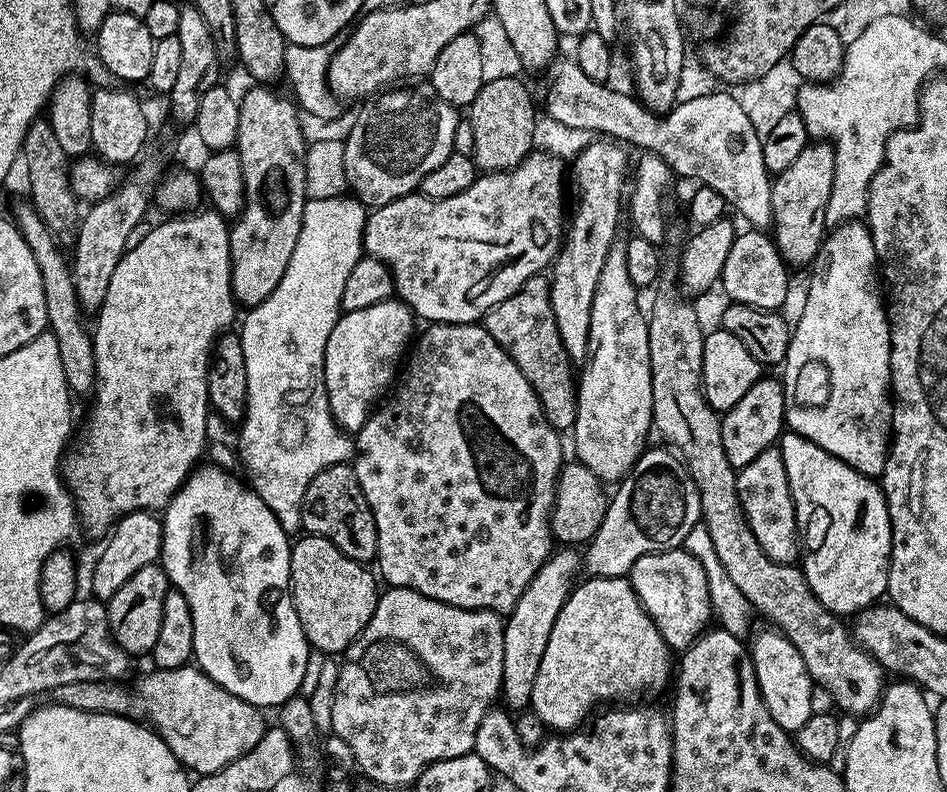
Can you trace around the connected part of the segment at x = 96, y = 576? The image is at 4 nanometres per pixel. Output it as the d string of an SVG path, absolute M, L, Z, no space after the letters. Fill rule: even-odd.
M155 511L131 512L116 521L110 535L103 541L104 549L92 568L91 595L101 602L114 598L119 588L134 574L138 574L142 566L150 566L160 560L163 537L164 522Z

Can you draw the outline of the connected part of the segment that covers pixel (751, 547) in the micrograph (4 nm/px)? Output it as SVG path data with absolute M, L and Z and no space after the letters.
M665 263L660 269L660 279L654 285L656 297L652 300L652 312L647 313L648 333L650 334L650 374L652 375L652 423L655 431L678 453L688 468L690 478L694 478L694 486L698 486L700 498L700 519L710 530L710 538L714 541L714 550L718 553L718 562L730 574L730 582L742 590L742 594L757 613L761 612L769 620L771 627L783 632L784 637L794 642L794 650L802 654L802 662L806 662L806 670L810 674L813 685L826 687L833 695L835 707L844 714L867 714L880 702L886 687L886 673L880 663L869 652L865 652L856 643L849 625L836 613L826 610L822 602L810 590L803 571L796 564L779 564L764 553L758 546L758 538L754 538L754 530L750 530L750 522L740 505L738 486L736 485L737 469L733 468L730 458L726 458L726 450L722 450L722 419L706 402L704 397L704 337L698 326L693 301L678 291L678 268L675 263Z

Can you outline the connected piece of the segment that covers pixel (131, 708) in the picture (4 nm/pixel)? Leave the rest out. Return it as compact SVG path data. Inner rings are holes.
M196 666L156 668L151 671L133 688L127 688L124 682L115 680L66 682L66 686L53 689L50 700L51 703L83 712L143 718L159 732L174 758L178 758L189 773L200 776L209 776L230 766L234 758L242 758L242 754L258 746L258 738L262 738L266 721L253 701L245 700L241 693L212 679L207 671Z

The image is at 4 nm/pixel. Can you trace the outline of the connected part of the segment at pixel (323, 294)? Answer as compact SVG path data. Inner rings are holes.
M351 194L308 200L302 214L302 230L298 230L298 242L294 242L294 254L290 254L282 282L274 286L270 298L243 313L238 328L242 355L246 357L248 395L244 418L239 425L239 463L248 471L246 480L252 491L260 495L266 506L270 506L282 530L289 534L301 531L302 498L306 486L310 486L312 479L322 474L322 470L335 464L347 464L354 456L353 437L341 429L330 410L324 385L324 359L330 330L334 330L342 315L340 303L346 278L350 278L350 270L354 270L362 255L367 221L365 205Z

